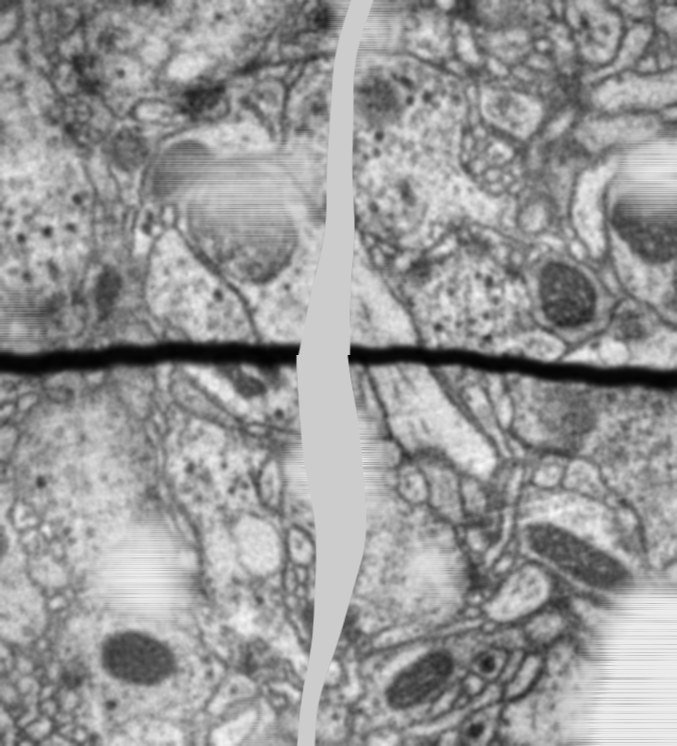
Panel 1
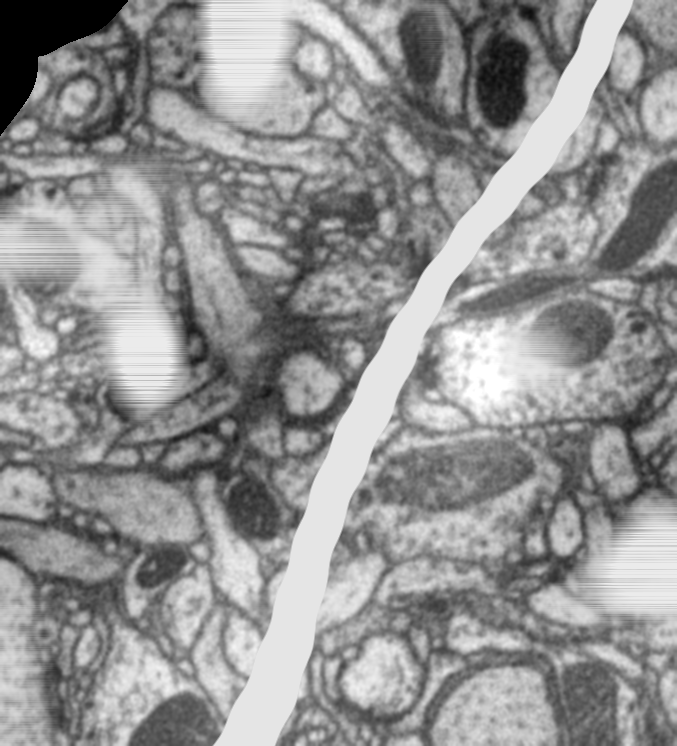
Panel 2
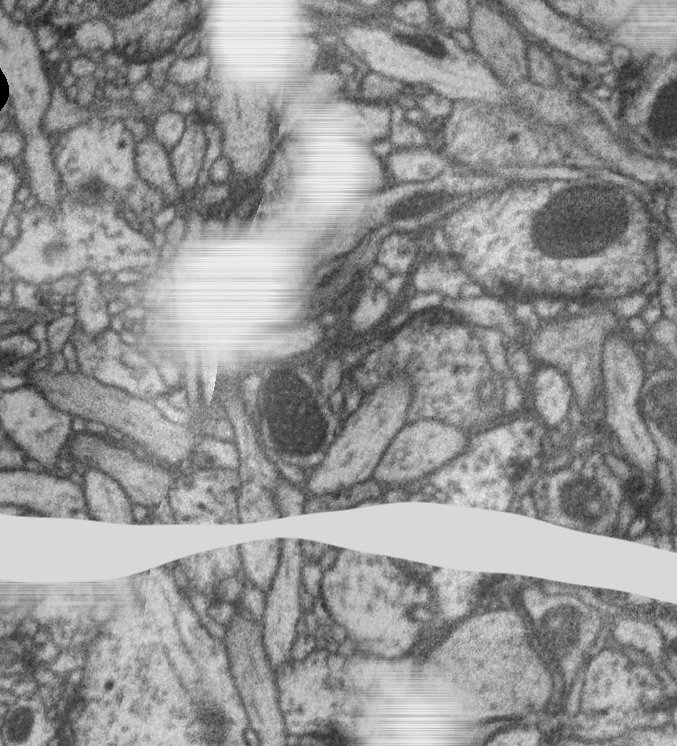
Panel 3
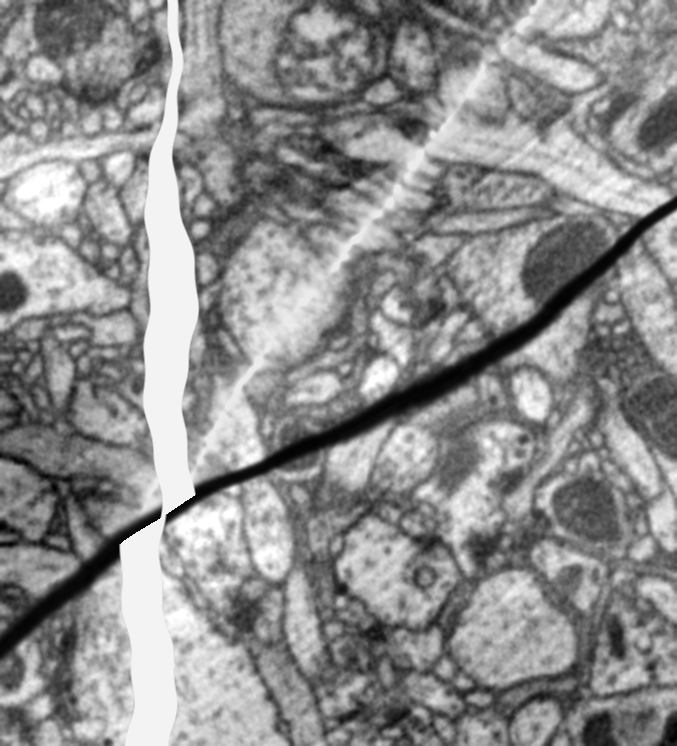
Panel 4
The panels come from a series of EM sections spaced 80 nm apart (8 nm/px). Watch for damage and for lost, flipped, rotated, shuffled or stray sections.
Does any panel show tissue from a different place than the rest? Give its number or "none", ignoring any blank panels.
1

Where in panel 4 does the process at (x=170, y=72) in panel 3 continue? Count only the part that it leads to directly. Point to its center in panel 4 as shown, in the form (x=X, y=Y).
(x=157, y=105)

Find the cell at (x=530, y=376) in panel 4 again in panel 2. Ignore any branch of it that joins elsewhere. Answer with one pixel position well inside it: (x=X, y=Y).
(x=565, y=529)

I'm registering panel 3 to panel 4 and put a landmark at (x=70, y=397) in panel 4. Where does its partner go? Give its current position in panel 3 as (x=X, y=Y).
(x=99, y=348)

